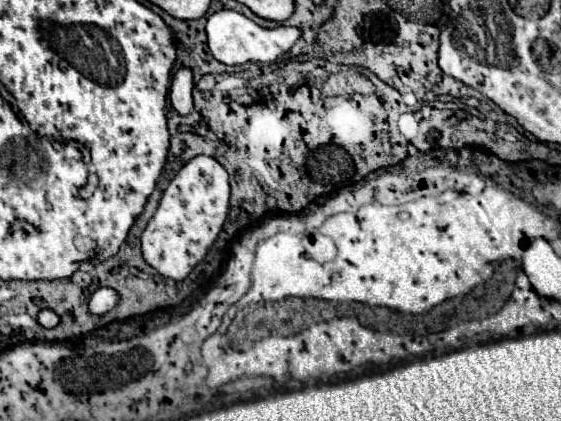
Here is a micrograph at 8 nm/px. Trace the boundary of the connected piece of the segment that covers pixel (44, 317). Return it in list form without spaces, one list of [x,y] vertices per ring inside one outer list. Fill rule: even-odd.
[[[41,309],[41,311],[39,311],[37,321],[39,321],[43,327],[51,329],[51,327],[57,327],[57,325],[59,325],[61,317],[59,317],[59,315],[57,315],[53,309]]]

